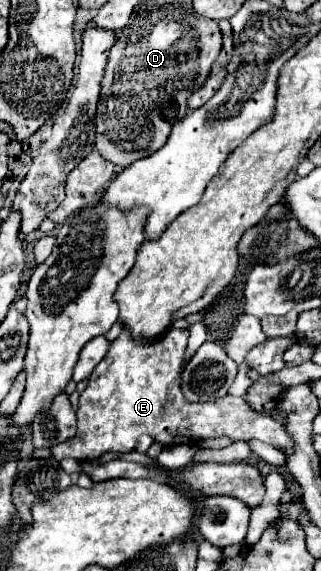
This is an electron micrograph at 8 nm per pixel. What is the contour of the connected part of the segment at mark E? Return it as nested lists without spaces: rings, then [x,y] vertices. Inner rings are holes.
[[[170,327],[168,331],[164,331],[160,337],[152,341],[140,341],[128,329],[122,329],[120,337],[112,341],[106,357],[92,371],[86,389],[80,393],[80,407],[76,413],[78,415],[76,437],[52,447],[52,455],[58,461],[66,457],[72,457],[76,461],[92,461],[108,451],[116,451],[116,453],[134,451],[134,445],[140,435],[152,435],[154,441],[160,443],[162,447],[172,447],[180,443],[196,445],[214,437],[230,437],[230,439],[244,439],[244,441],[260,439],[272,447],[282,447],[284,455],[288,457],[294,449],[292,447],[294,441],[290,433],[272,417],[252,411],[242,397],[226,395],[224,399],[220,399],[220,403],[198,403],[198,405],[184,401],[184,395],[180,391],[180,375],[182,375],[186,345],[188,345],[188,329]]]

